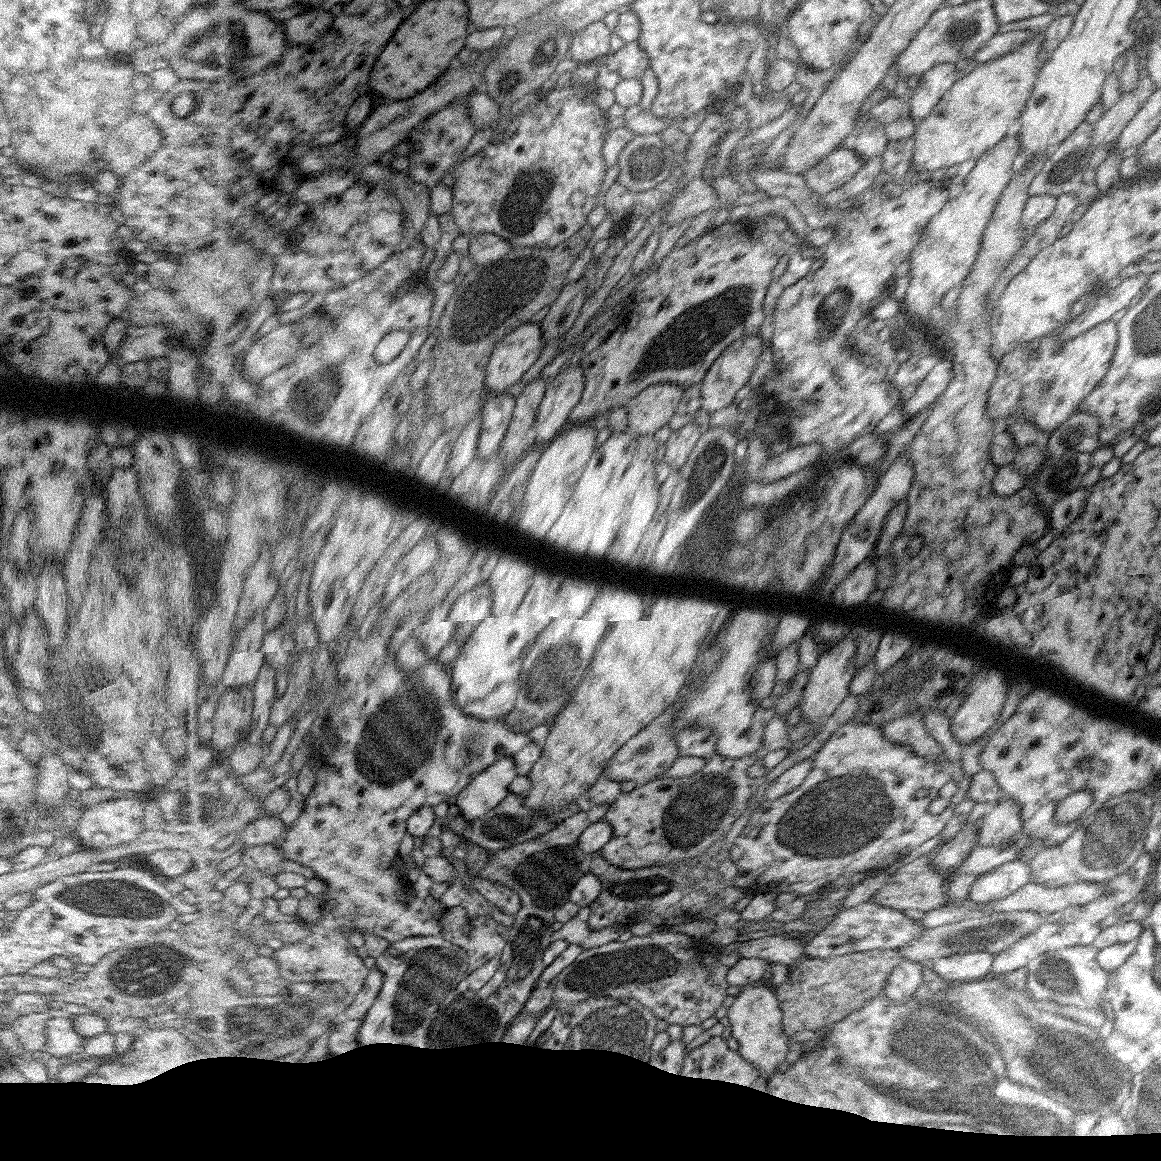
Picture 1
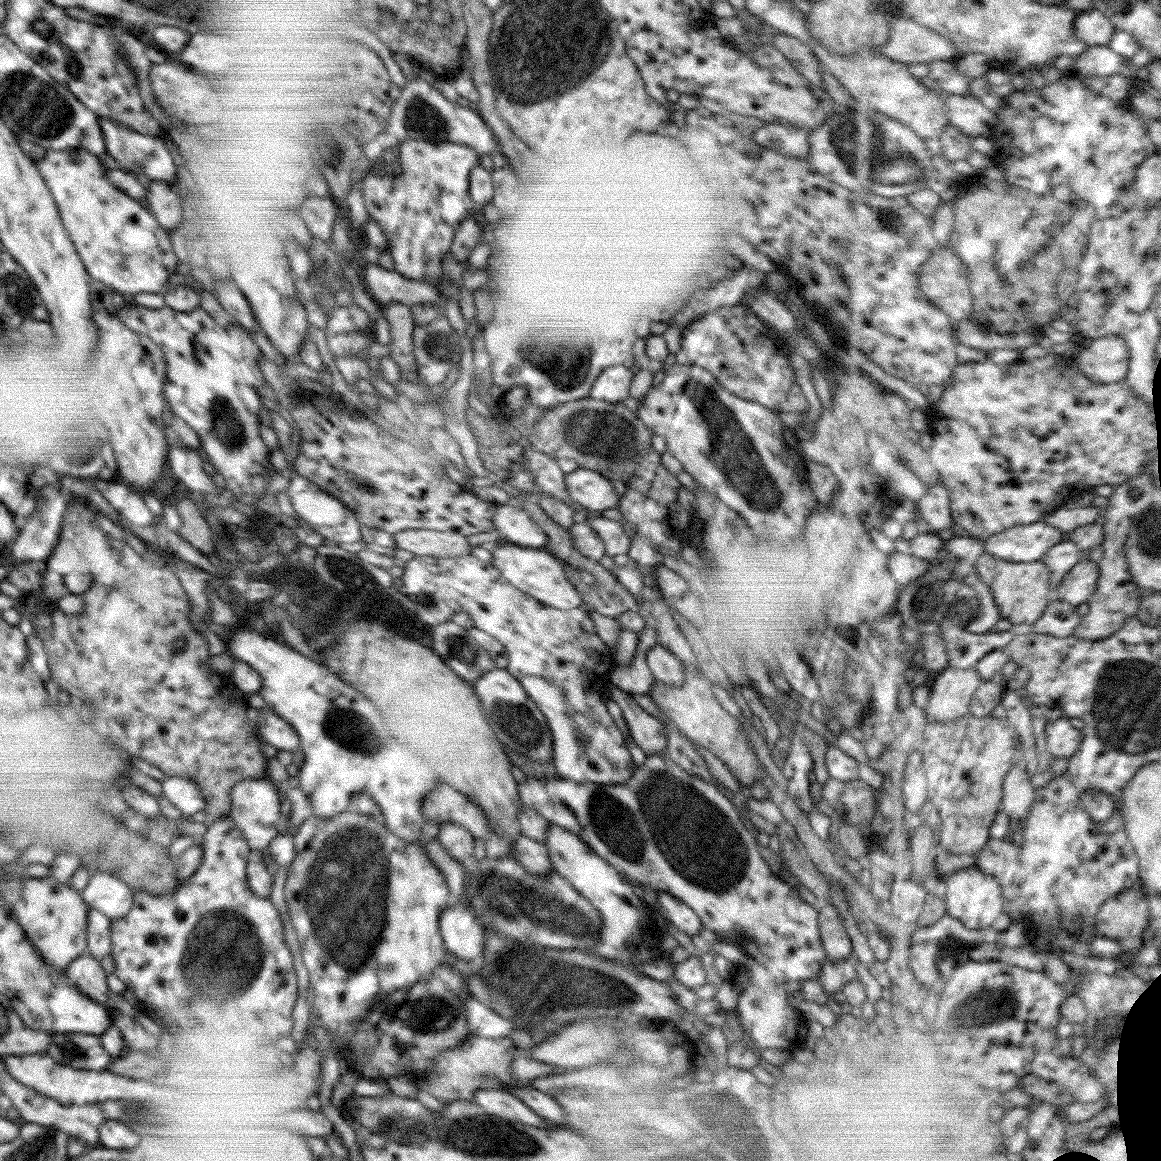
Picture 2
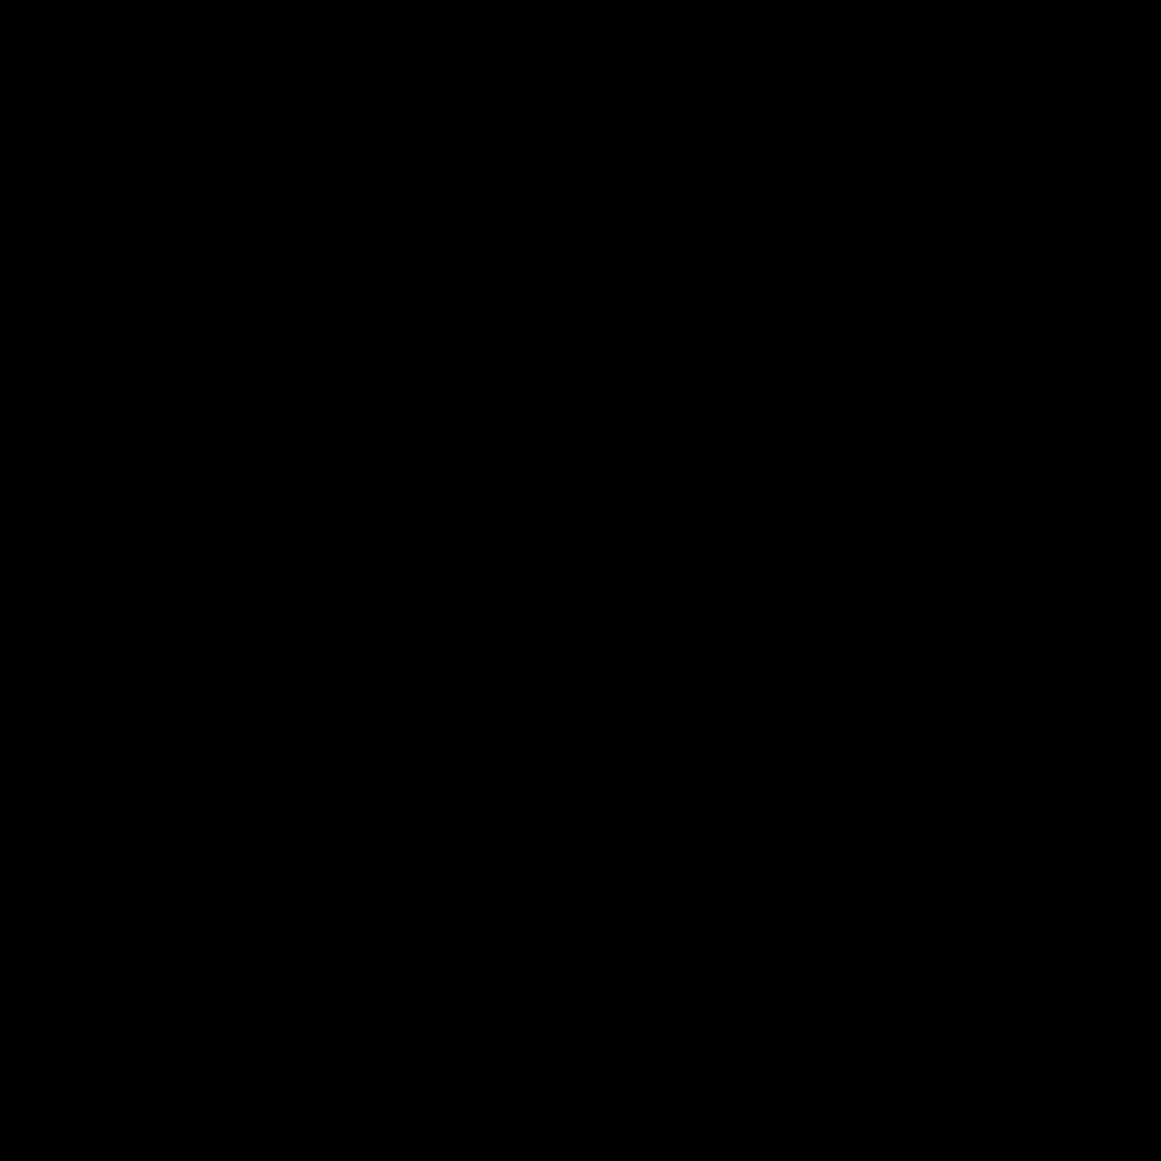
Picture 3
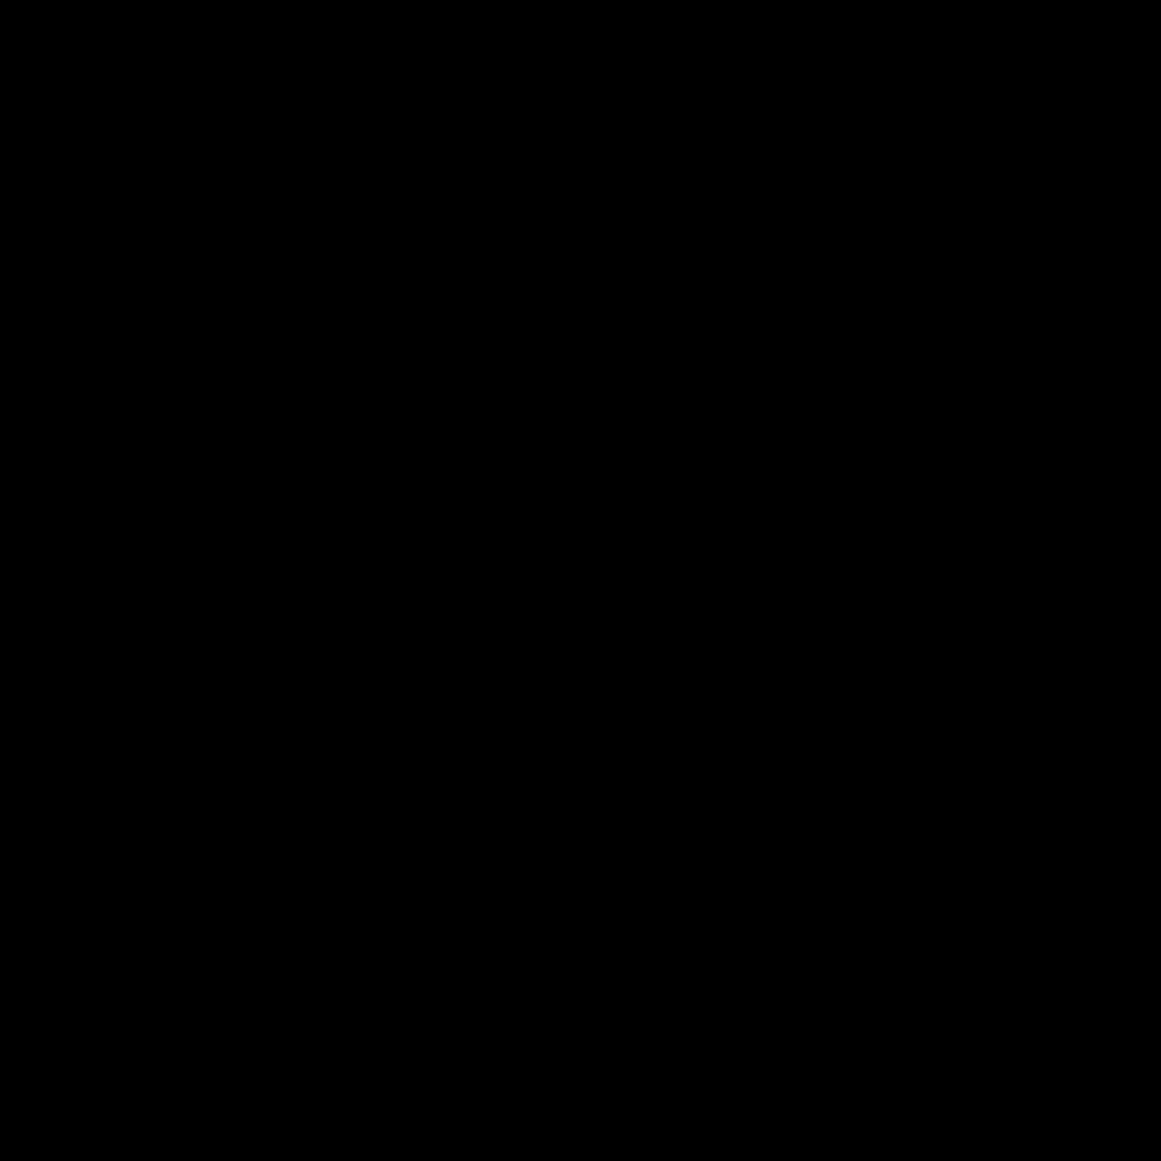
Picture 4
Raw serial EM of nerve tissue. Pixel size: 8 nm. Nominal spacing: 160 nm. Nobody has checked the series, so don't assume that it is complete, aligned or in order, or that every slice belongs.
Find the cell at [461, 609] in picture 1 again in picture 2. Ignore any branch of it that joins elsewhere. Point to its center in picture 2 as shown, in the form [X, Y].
[646, 731]

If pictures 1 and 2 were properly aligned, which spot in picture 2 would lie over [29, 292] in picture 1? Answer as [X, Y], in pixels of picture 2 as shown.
[1027, 459]

